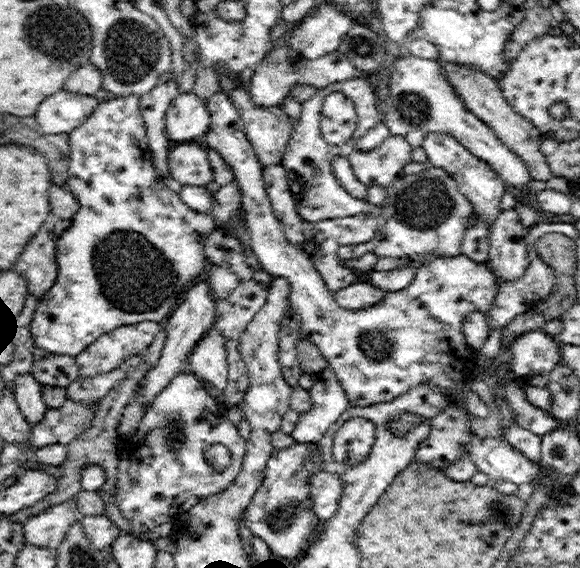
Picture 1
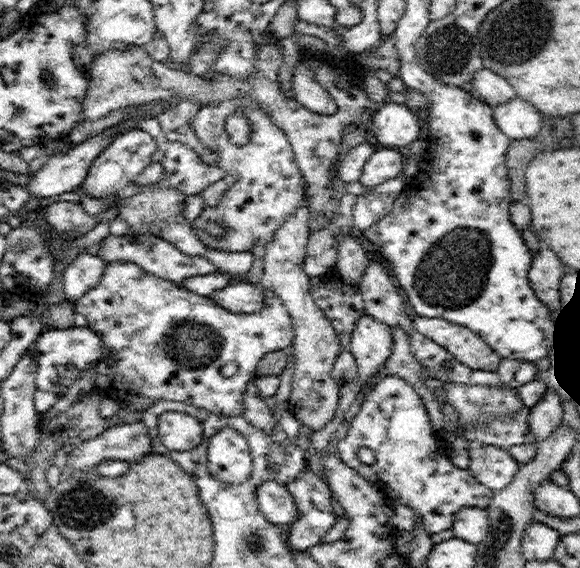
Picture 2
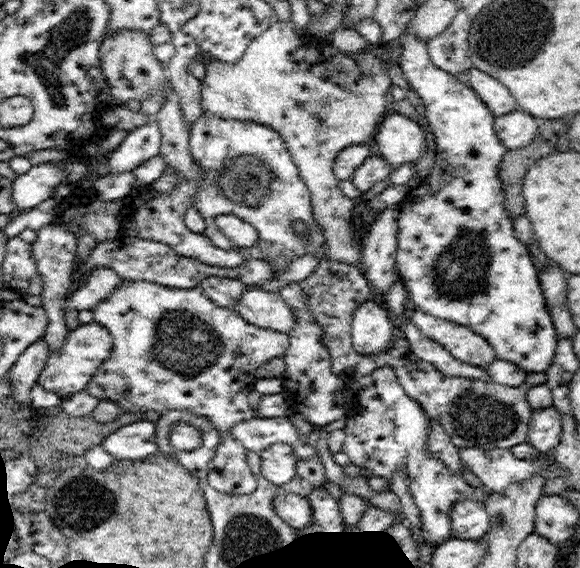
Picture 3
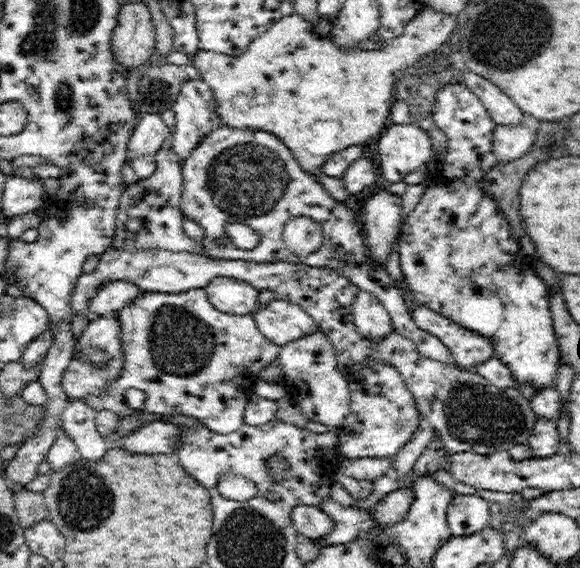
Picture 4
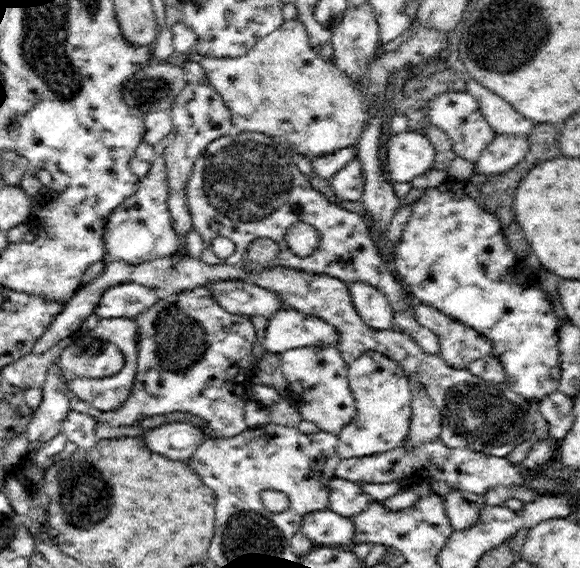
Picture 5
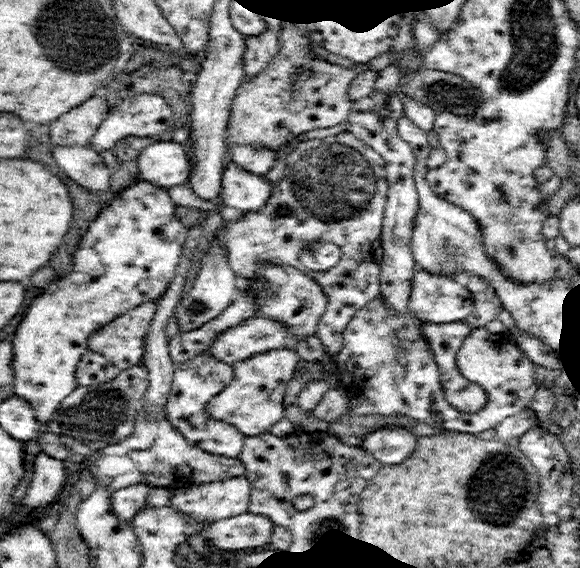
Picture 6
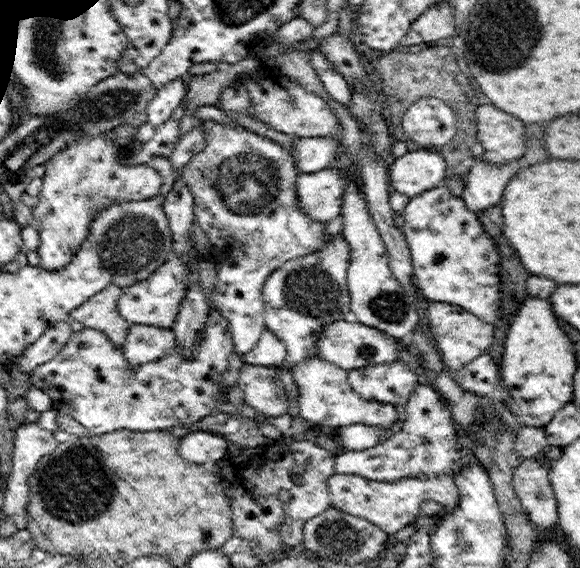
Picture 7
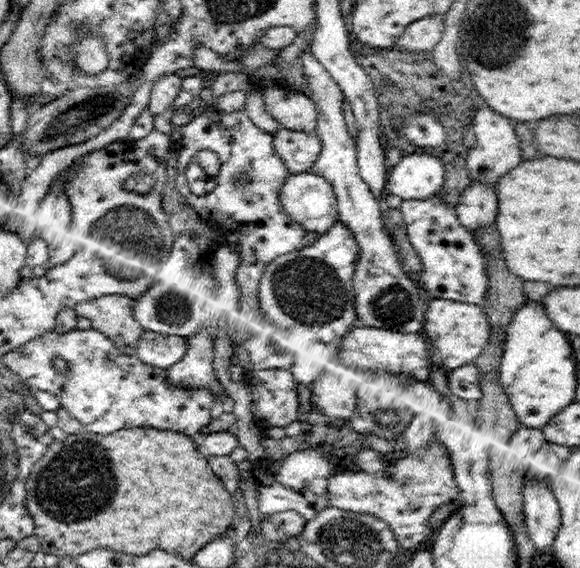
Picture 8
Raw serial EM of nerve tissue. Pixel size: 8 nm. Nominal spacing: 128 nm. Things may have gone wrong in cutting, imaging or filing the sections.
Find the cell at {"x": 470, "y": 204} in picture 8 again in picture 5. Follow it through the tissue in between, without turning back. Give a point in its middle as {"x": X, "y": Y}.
{"x": 507, "y": 151}

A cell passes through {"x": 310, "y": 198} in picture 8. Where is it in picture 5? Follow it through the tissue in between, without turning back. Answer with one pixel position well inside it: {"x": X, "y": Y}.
{"x": 348, "y": 183}

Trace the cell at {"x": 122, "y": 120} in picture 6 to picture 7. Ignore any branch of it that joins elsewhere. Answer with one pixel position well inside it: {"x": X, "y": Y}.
{"x": 431, "y": 123}

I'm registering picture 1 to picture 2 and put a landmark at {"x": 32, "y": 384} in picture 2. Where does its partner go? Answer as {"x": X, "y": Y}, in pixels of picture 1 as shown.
{"x": 547, "y": 384}

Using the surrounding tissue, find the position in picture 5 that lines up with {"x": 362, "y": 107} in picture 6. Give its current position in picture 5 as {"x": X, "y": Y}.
{"x": 217, "y": 107}

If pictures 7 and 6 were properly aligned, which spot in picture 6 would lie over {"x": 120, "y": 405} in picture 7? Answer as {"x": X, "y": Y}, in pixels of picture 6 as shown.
{"x": 459, "y": 405}

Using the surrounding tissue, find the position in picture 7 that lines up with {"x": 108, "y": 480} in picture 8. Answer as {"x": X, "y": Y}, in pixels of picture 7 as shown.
{"x": 104, "y": 478}

